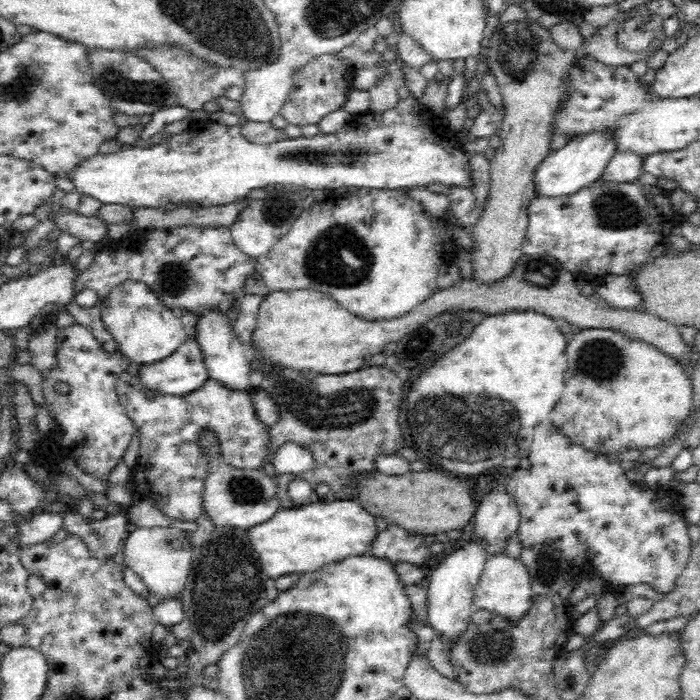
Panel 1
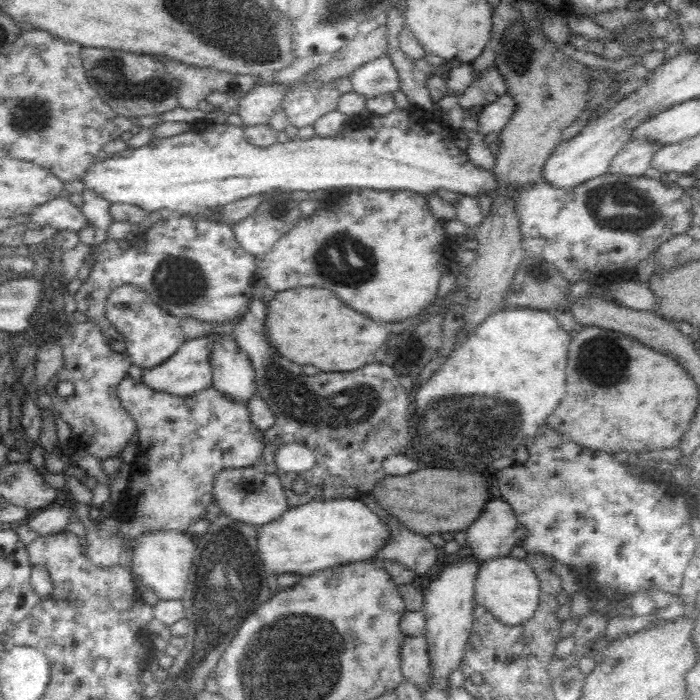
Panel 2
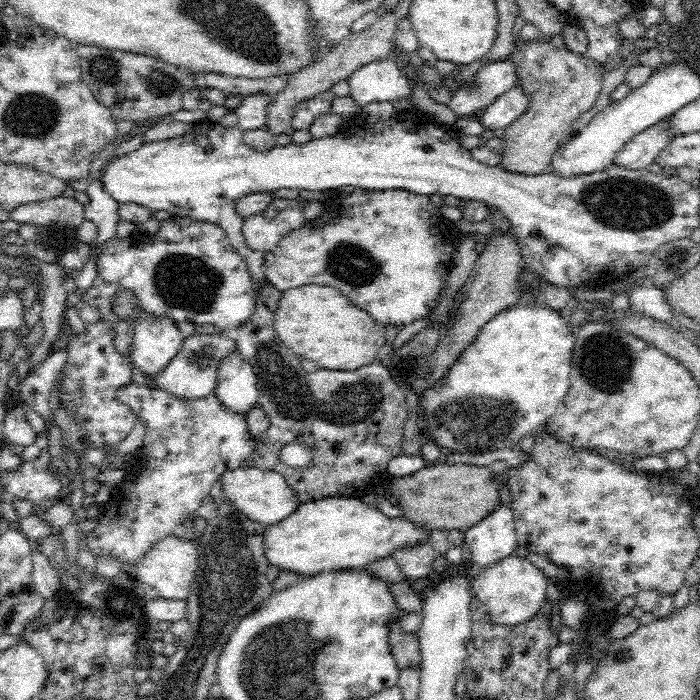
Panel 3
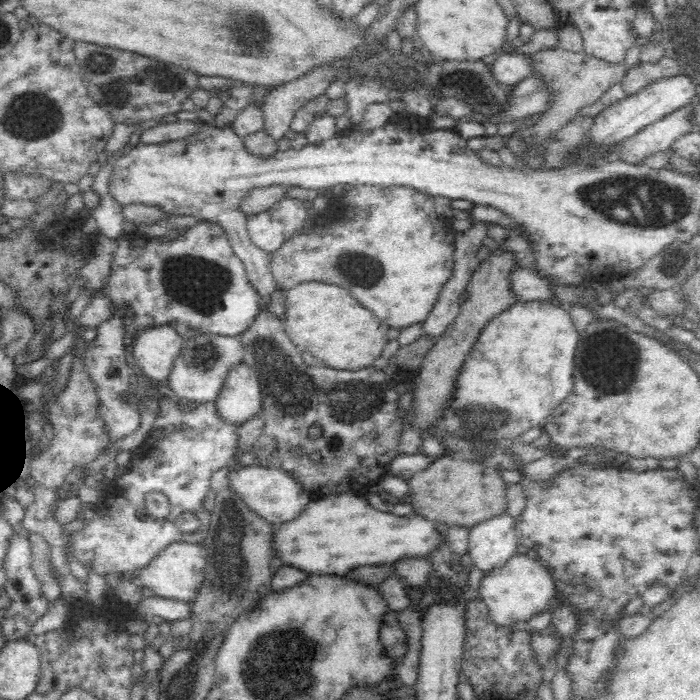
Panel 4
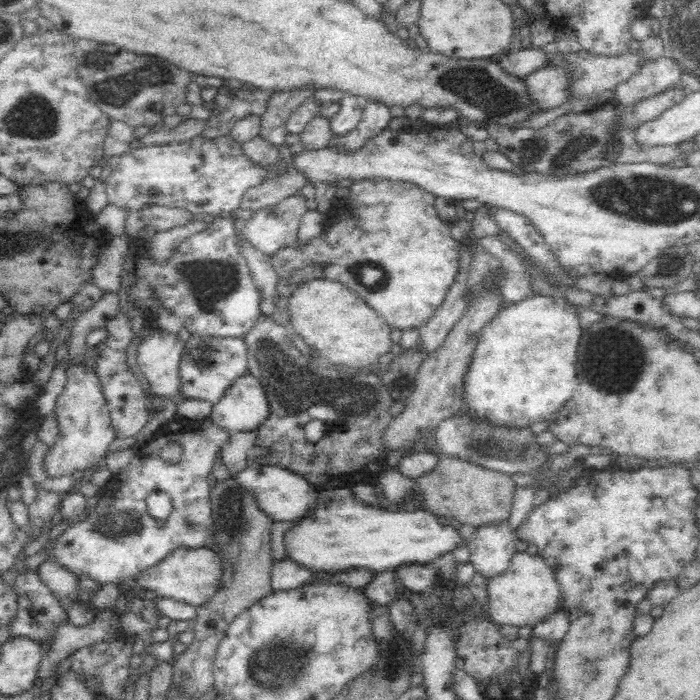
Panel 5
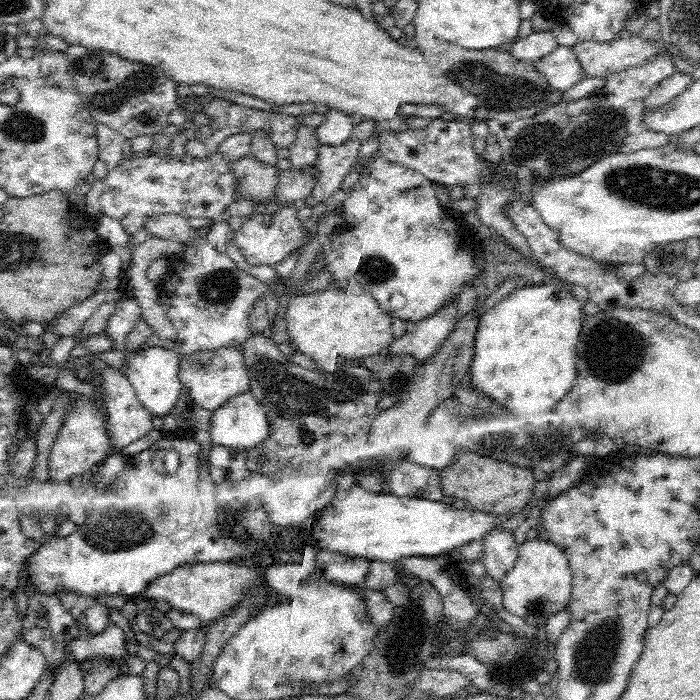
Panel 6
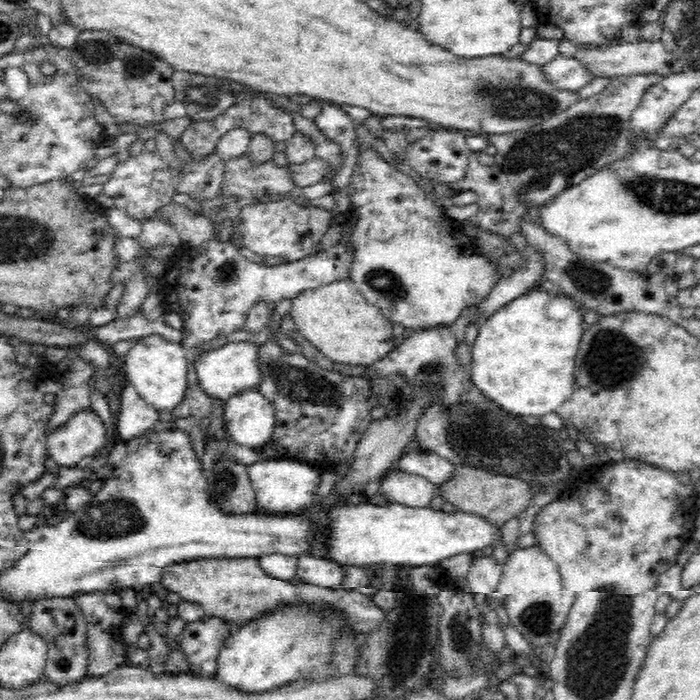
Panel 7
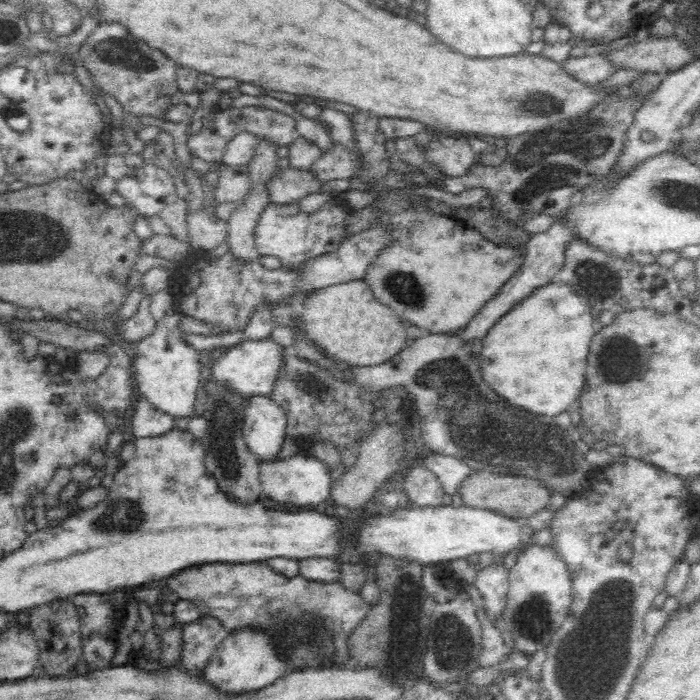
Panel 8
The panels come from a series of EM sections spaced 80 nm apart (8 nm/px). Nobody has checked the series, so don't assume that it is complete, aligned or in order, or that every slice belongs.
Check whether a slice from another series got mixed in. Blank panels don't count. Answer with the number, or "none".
none

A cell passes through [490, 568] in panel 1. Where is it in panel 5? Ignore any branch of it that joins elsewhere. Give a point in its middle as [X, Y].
[527, 594]

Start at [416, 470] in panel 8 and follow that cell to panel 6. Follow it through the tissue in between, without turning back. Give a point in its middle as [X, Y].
[407, 479]

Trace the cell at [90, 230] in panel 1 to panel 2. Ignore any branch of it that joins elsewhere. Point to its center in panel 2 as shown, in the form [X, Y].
[61, 214]

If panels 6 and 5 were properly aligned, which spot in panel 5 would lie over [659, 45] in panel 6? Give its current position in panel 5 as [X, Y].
[662, 54]

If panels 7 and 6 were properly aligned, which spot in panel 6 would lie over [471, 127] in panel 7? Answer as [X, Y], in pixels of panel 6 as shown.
[475, 118]

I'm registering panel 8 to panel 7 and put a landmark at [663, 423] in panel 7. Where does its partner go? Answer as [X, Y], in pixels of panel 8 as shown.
[670, 423]

